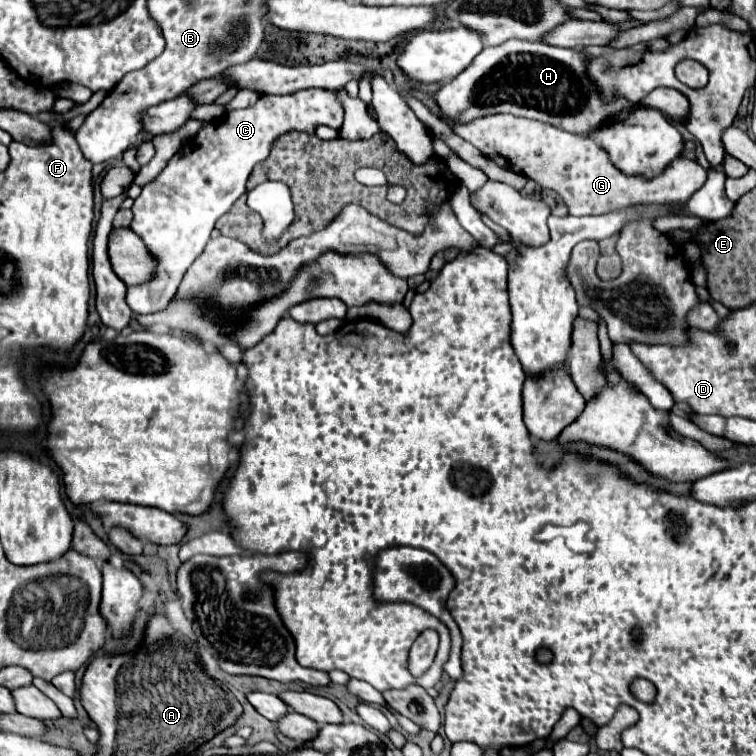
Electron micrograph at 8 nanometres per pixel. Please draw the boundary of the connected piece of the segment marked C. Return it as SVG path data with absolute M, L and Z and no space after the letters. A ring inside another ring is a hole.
M301 89L291 95L261 95L253 107L233 109L225 113L225 117L217 119L215 123L205 123L199 129L199 133L193 139L189 139L169 159L167 167L153 181L143 185L141 195L135 199L131 207L135 215L131 221L131 231L137 233L137 237L147 245L147 251L155 257L155 269L153 269L153 277L147 283L127 287L127 305L131 307L133 313L157 313L167 307L183 275L187 273L191 263L203 253L205 245L209 243L215 221L231 209L231 205L241 197L241 193L245 193L245 181L251 169L269 155L271 143L279 135L293 131L293 129L313 133L317 125L329 125L333 129L339 129L343 125L341 103L333 99L331 91Z

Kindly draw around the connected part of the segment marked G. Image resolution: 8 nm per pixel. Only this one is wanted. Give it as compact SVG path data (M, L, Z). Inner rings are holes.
M497 113L477 117L469 123L457 123L453 119L443 121L451 127L453 133L475 145L485 157L495 161L499 167L525 175L541 187L559 193L568 207L568 213L573 216L601 215L605 211L637 203L681 205L707 179L707 171L699 165L699 161L691 161L687 157L673 159L655 177L625 175L611 163L609 153L599 147L591 137L573 135L547 123L521 119L515 115Z

